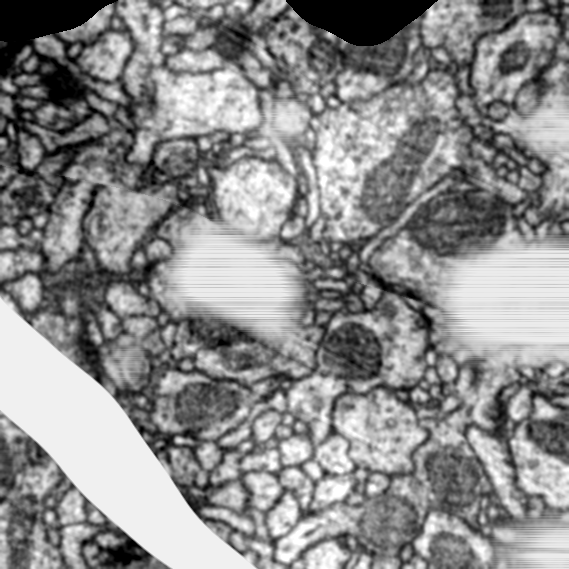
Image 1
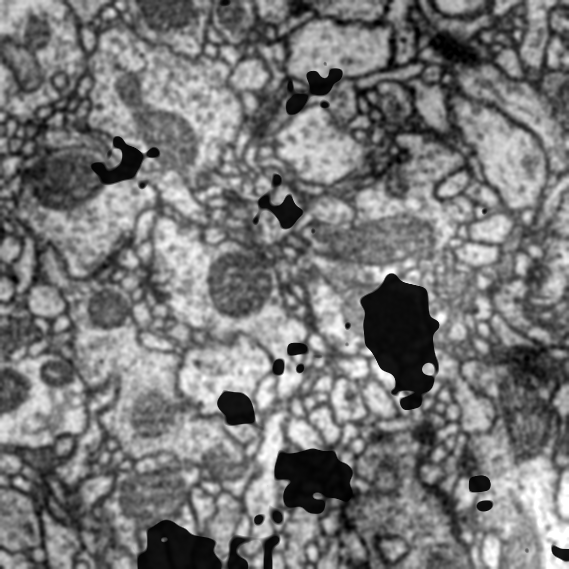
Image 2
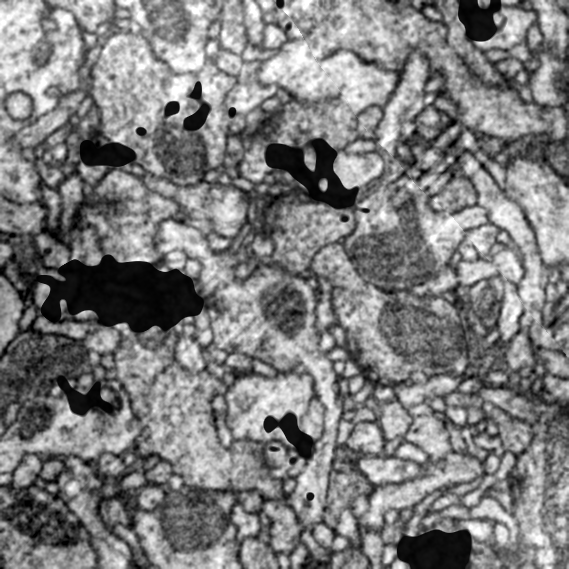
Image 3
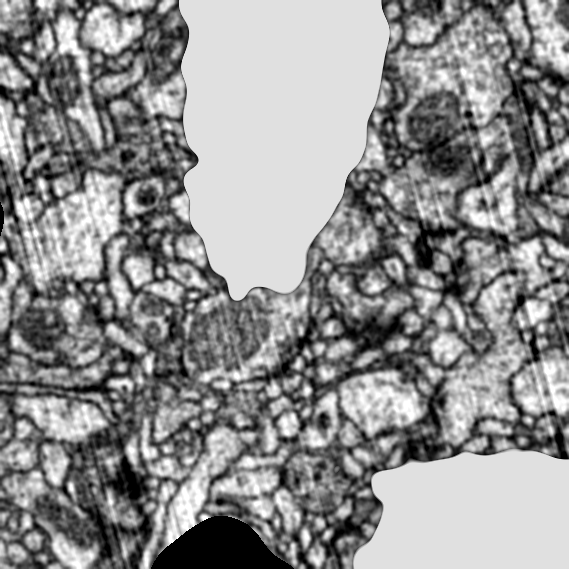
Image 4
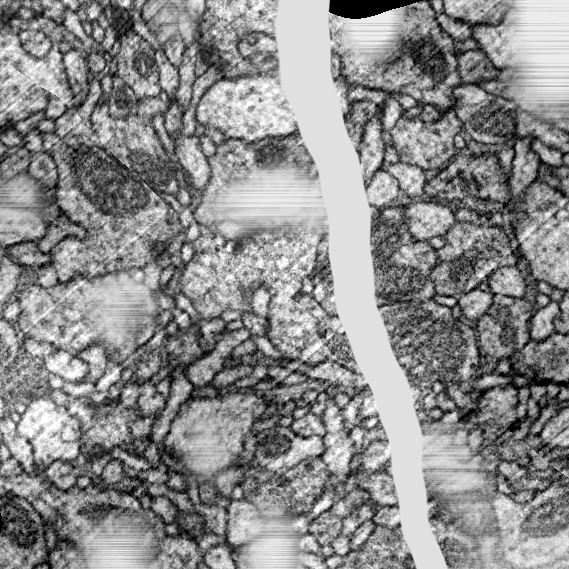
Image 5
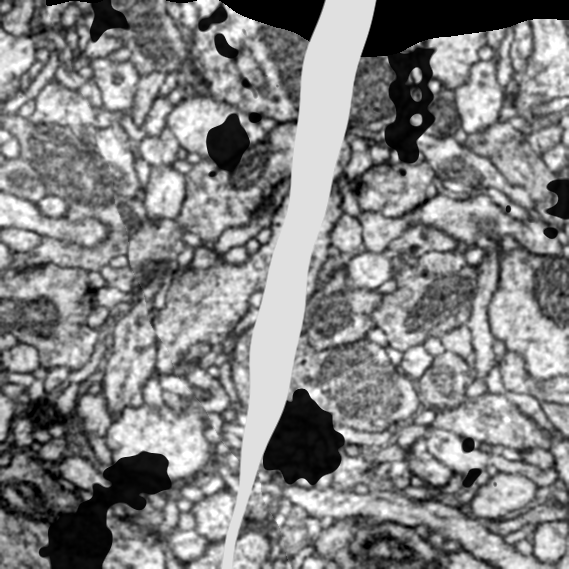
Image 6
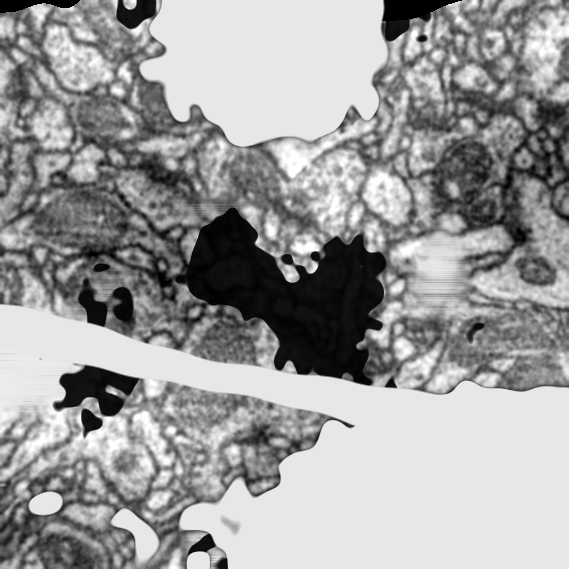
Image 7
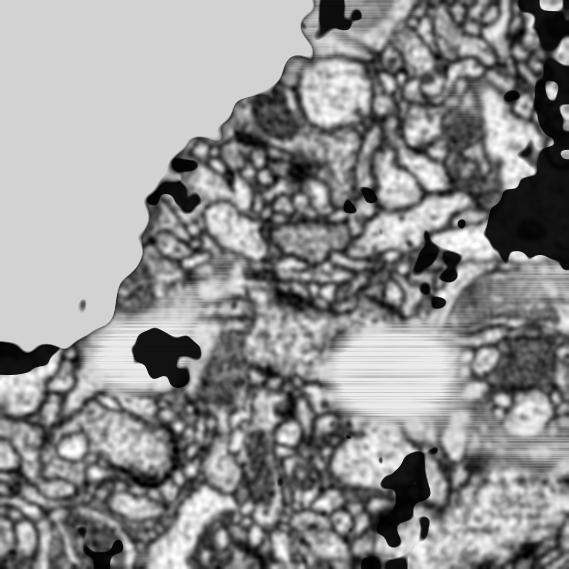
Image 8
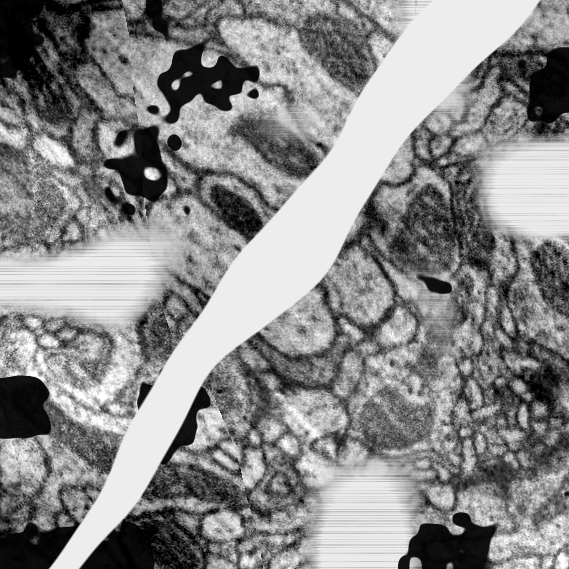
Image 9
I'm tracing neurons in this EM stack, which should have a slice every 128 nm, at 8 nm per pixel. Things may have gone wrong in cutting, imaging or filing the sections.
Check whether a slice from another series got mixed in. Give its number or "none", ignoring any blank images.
9

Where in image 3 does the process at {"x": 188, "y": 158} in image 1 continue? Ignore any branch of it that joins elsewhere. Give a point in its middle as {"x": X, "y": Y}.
{"x": 429, "y": 123}

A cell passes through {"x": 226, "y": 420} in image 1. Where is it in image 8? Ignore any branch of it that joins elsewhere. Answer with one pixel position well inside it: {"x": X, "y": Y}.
{"x": 232, "y": 364}

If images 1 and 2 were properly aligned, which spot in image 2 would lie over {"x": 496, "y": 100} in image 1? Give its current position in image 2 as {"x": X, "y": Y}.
{"x": 60, "y": 70}

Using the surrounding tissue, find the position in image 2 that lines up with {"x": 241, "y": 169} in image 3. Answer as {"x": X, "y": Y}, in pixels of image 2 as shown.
{"x": 232, "y": 159}

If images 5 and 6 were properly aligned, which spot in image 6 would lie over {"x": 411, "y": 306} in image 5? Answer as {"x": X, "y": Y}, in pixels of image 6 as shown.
{"x": 362, "y": 354}

